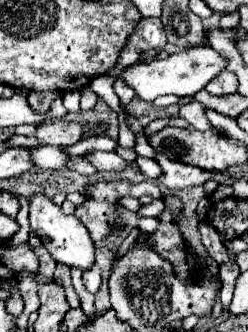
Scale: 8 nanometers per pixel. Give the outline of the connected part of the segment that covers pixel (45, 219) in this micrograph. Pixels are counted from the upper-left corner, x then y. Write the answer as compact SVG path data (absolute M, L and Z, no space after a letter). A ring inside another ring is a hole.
M35 193L29 199L29 223L31 229L41 237L43 245L49 249L51 257L63 265L75 265L81 267L83 271L89 269L95 263L95 247L89 237L89 231L85 225L75 217L75 215L65 215L59 205L55 205L49 197Z

